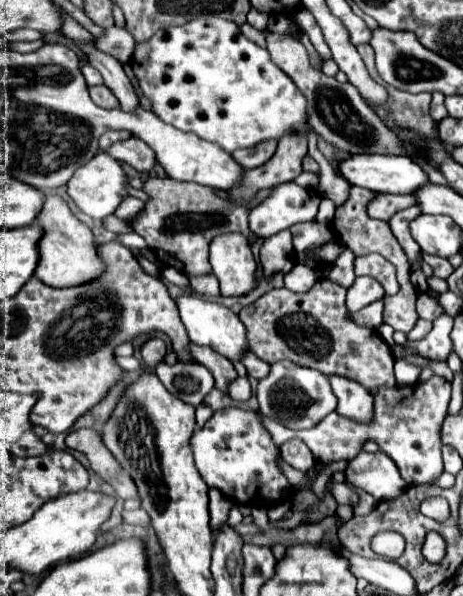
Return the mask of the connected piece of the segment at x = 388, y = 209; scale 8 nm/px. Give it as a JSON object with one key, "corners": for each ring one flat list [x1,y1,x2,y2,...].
{"corners":[[376,194,368,204,366,212,370,218,388,220,392,214,414,204,414,198,408,194]]}

